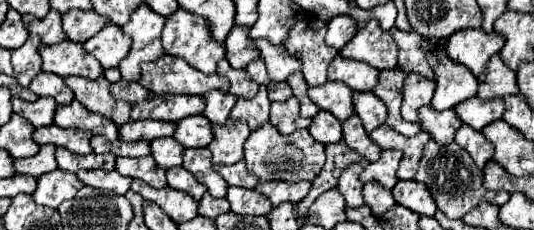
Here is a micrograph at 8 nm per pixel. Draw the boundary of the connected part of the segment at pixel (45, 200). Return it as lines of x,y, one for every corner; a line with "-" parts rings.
54,170
38,178
38,188
32,194
36,204
58,208
64,200
70,200
82,188
82,180
76,174

